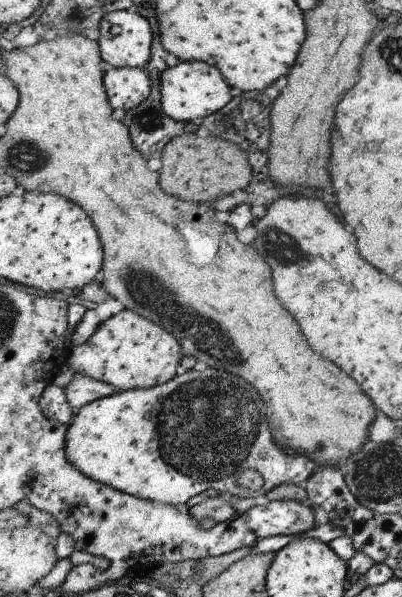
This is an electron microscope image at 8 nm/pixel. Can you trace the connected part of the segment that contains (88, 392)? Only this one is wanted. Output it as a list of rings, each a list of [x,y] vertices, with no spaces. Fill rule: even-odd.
[[[84,375],[75,376],[74,380],[66,387],[76,413],[97,400],[116,395],[116,385],[108,384],[106,381],[96,380]]]

